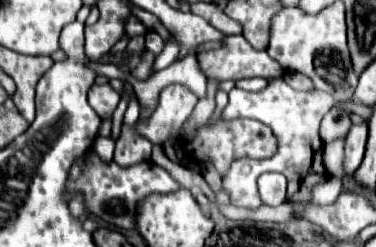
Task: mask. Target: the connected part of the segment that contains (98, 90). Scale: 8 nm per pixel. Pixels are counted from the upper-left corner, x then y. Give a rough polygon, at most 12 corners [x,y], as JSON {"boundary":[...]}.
{"boundary":[[108,83],[92,85],[88,103],[110,119],[120,93]]}

